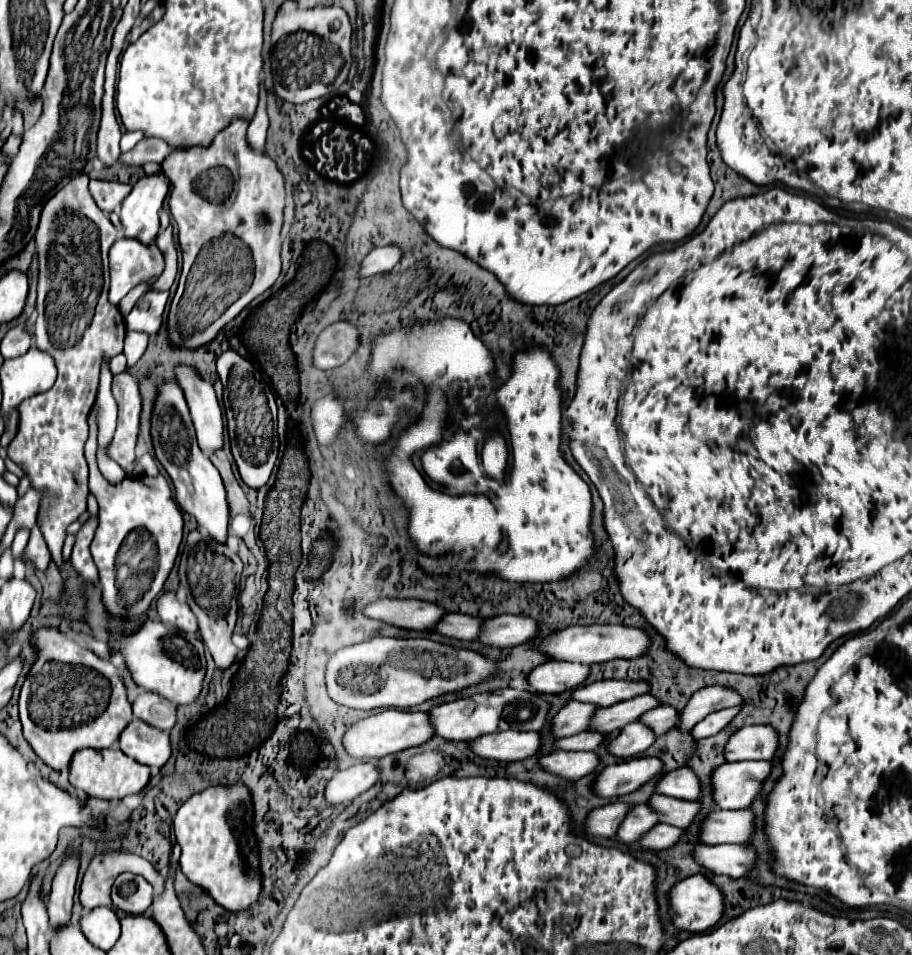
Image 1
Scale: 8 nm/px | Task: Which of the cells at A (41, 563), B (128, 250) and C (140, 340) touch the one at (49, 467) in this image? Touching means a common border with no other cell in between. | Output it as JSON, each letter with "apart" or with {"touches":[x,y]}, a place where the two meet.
{"A":{"touches":[44,540]},"B":{"touches":[109,276]},"C":{"touches":[123,341]}}

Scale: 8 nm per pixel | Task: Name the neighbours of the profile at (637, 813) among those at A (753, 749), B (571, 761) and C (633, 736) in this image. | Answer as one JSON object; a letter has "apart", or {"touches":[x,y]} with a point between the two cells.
{"A":"apart","B":"apart","C":"apart"}

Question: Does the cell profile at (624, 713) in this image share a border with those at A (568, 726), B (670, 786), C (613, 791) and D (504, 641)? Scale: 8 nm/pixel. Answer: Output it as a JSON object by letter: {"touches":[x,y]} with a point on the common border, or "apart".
{"A":{"touches":[593,718]},"B":"apart","C":"apart","D":"apart"}

